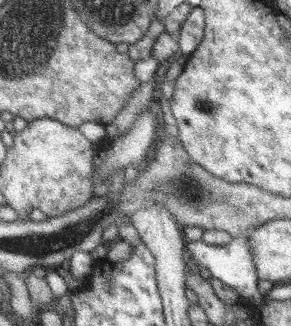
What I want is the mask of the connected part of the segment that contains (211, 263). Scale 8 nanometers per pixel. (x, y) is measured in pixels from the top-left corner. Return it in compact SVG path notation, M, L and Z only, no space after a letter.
M249 231L240 236L234 236L228 245L222 247L209 246L201 240L196 242L187 241L187 260L196 267L206 268L214 278L218 278L226 286L234 288L250 305L257 306L264 300L264 294L258 287L259 275L251 246Z

